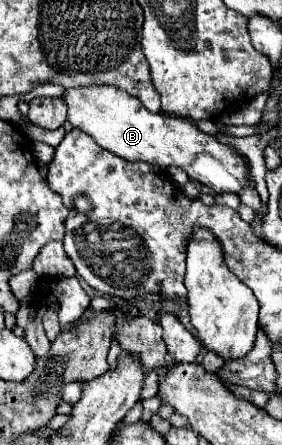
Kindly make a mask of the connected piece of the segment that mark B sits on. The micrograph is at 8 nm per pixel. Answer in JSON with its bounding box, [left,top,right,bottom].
[62,85,254,193]

